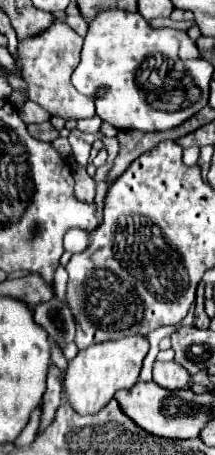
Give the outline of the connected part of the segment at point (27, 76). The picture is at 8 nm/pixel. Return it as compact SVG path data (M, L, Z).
M54 21L48 29L38 35L20 39L18 43L18 61L22 65L22 79L28 83L30 101L38 103L52 115L60 115L64 119L86 119L94 117L92 97L86 97L76 91L70 83L70 75L80 61L82 37L76 35L66 23Z

